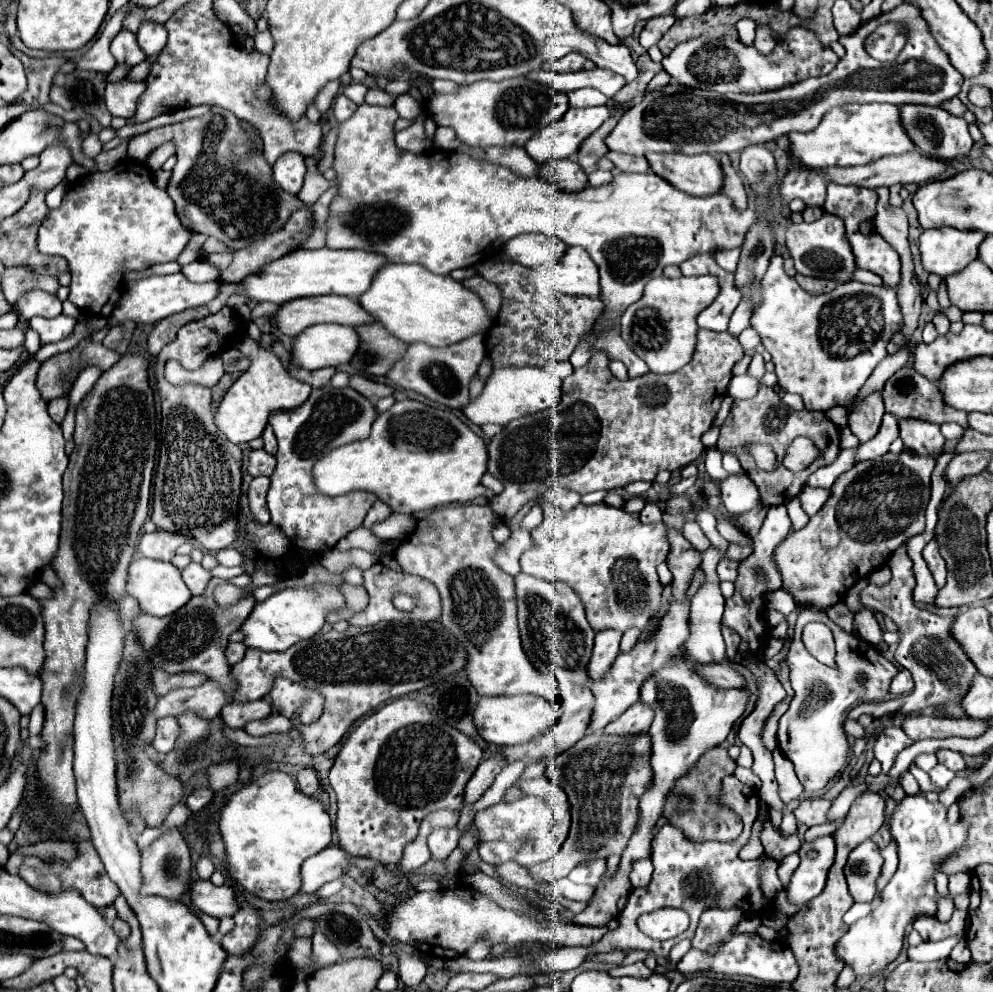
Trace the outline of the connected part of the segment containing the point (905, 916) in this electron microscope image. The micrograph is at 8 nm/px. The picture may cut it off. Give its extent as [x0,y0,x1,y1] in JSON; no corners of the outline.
[836,796,968,976]

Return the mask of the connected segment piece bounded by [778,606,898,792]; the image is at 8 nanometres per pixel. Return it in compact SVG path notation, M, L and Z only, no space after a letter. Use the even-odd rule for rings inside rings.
M804 606L798 612L798 622L794 630L794 638L786 656L790 668L790 684L794 688L794 700L790 702L788 712L778 722L778 748L794 764L796 775L806 792L818 792L826 788L830 780L838 776L848 764L850 744L844 732L844 722L848 720L848 712L862 702L878 702L884 700L890 688L892 678L898 674L898 666L894 666L888 658L880 654L880 666L872 664L866 658L866 652L872 646L862 642L858 636L844 632L838 624L826 618L826 612L820 608ZM808 622L824 622L836 638L836 666L830 668L818 662L802 642L802 628ZM858 672L866 672L870 676L870 686L860 686Z

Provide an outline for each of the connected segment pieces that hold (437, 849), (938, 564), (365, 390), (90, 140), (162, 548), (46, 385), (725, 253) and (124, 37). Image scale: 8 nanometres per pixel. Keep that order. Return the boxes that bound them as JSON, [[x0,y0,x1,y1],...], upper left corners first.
[[428,828,460,862],[922,538,946,588],[350,374,394,402],[82,134,103,158],[138,530,186,562],[36,338,122,402],[712,250,740,272],[110,30,146,66]]

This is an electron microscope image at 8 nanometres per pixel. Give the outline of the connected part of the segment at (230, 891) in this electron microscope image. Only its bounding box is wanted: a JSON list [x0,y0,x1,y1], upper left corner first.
[190,880,238,918]

